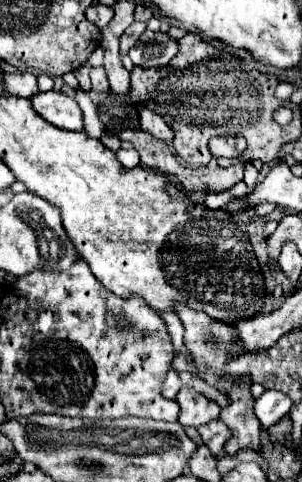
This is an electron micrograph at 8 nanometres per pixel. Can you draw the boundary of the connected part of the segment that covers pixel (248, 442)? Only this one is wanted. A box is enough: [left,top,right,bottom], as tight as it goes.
[219,378,261,456]

